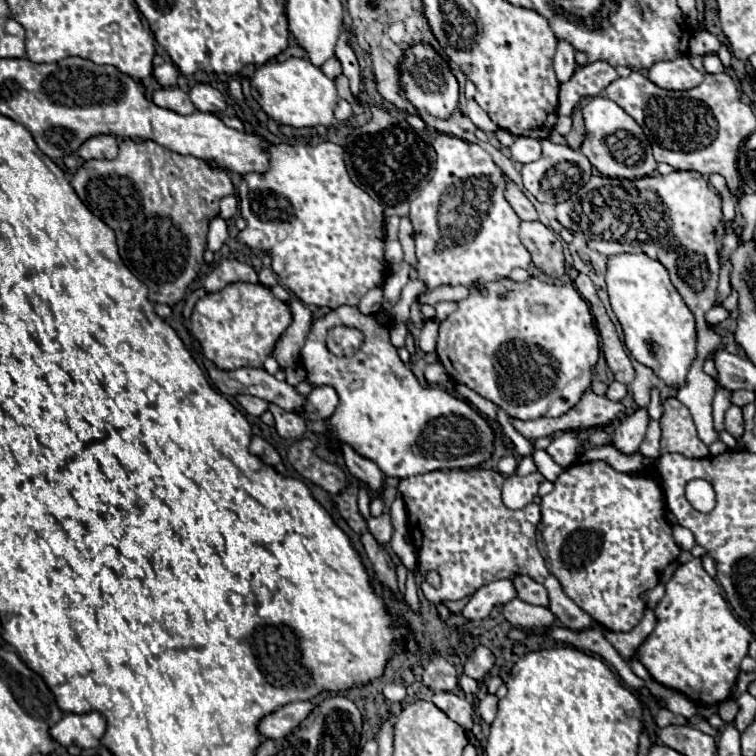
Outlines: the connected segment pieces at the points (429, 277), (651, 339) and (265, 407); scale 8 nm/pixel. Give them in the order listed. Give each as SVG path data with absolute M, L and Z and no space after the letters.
M441 133L435 137L433 145L435 145L435 153L437 153L435 175L429 181L429 185L419 193L419 197L411 201L411 213L409 213L409 219L415 229L413 237L415 237L417 259L419 259L419 263L415 267L417 277L423 279L429 289L437 287L437 285L471 287L475 283L487 283L487 281L509 277L511 269L515 269L515 267L527 269L531 259L529 259L527 249L519 241L521 219L511 209L509 201L505 199L507 175L503 173L503 169L477 143L467 143L459 137Z
M623 253L609 257L605 281L609 301L621 323L629 353L641 365L653 369L653 373L665 381L665 385L673 389L683 387L697 353L697 329L695 317L673 287L667 269L647 255Z
M237 395L237 403L249 413L249 415L263 415L265 411L269 411L269 403L259 399L259 397L251 397L251 395Z

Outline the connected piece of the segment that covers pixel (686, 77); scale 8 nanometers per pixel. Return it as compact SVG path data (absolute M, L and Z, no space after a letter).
M677 57L673 61L659 61L649 69L649 79L661 89L687 91L703 81L703 73L697 71L689 57Z

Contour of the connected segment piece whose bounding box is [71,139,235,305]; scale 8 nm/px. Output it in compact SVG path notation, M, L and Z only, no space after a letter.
M123 139L119 143L119 155L111 161L85 161L73 175L71 185L91 213L115 231L119 255L131 273L149 287L149 299L165 305L179 303L189 283L197 277L203 265L209 221L219 215L221 199L235 191L223 169L211 169L203 159L169 151L153 141L135 139Z

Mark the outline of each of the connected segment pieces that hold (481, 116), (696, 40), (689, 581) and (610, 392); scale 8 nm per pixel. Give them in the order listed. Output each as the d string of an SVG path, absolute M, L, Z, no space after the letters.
M469 101L469 103L467 103L467 117L469 117L479 129L483 129L485 133L497 131L497 125L489 119L489 115L487 115L475 101Z
M695 31L689 41L691 55L701 55L701 57L717 55L719 47L721 47L721 41L715 35L711 35L709 31Z
M691 559L673 573L655 613L657 625L639 647L639 661L651 677L687 695L695 705L713 705L729 699L753 633L735 619L721 595L721 587L705 573L701 559Z
M613 381L613 383L609 385L609 389L607 389L607 399L611 399L611 401L621 401L627 393L629 393L629 391L627 391L627 385L625 385L625 383Z

